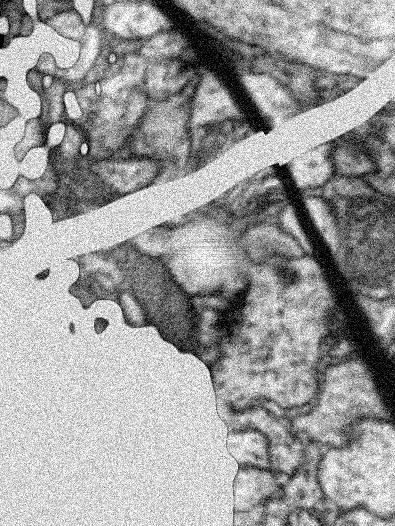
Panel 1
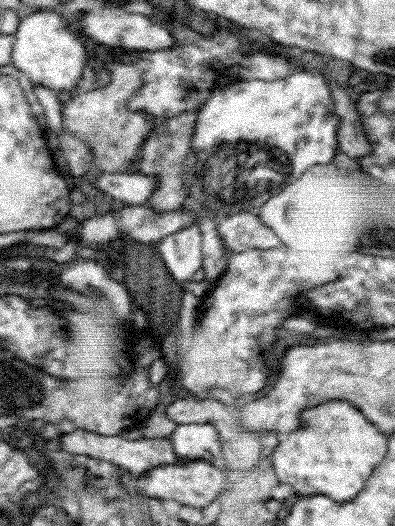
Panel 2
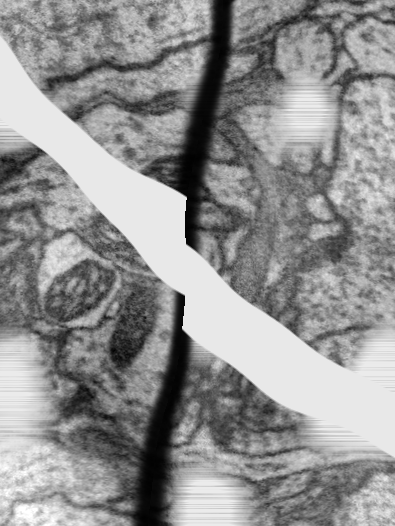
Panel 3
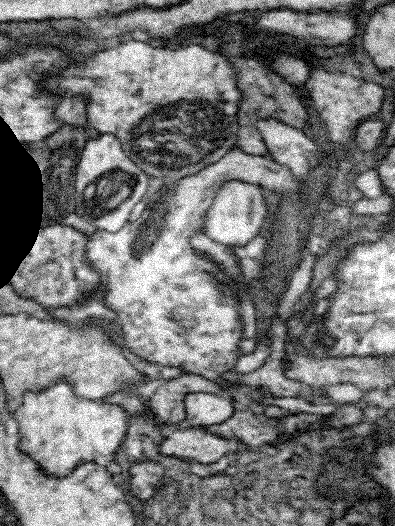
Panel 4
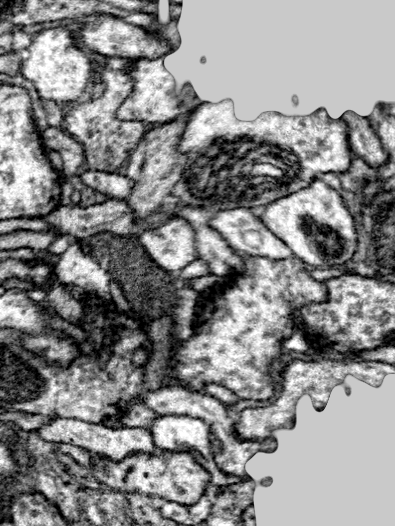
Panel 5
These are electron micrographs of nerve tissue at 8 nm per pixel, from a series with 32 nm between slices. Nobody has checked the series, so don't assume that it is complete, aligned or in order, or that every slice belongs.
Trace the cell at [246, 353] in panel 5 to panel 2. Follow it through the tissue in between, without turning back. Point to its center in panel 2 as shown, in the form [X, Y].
[231, 322]

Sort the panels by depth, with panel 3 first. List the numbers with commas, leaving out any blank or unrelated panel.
3, 4, 1, 2, 5

